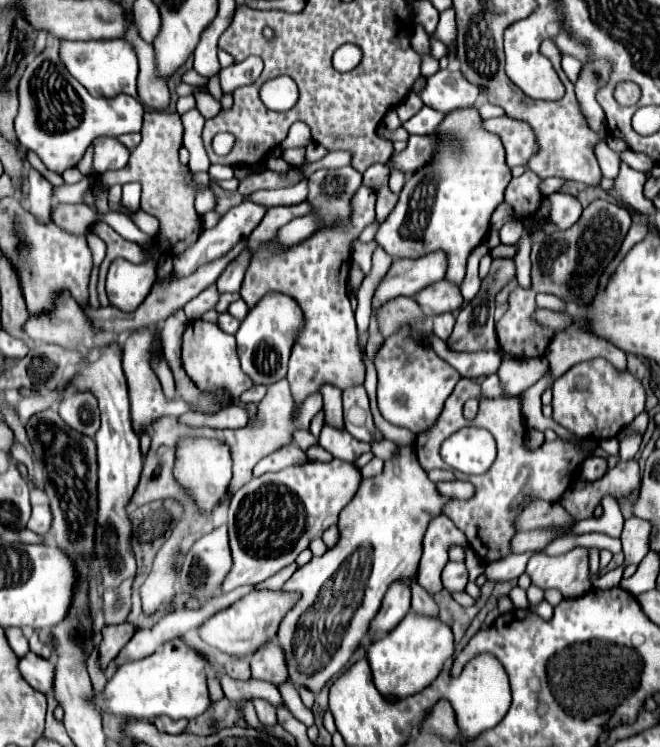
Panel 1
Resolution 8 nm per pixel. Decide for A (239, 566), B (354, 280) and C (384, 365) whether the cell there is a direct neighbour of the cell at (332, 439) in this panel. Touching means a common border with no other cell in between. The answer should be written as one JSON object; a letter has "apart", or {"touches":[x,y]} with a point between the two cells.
{"A":{"touches":[344,460]},"B":"apart","C":"apart"}

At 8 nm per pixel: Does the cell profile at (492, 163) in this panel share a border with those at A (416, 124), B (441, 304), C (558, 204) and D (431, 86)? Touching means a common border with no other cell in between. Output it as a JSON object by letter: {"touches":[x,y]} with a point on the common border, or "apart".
{"A":{"touches":[441,123]},"B":{"touches":[451,282]},"C":"apart","D":{"touches":[460,109]}}

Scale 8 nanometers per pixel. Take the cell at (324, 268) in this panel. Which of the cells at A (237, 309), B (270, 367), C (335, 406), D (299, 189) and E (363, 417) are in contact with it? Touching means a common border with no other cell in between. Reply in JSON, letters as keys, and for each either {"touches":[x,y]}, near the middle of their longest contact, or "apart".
{"A":{"touches":[245,303]},"B":{"touches":[300,326]},"C":{"touches":[332,385]},"D":{"touches":[287,205]},"E":{"touches":[352,386]}}

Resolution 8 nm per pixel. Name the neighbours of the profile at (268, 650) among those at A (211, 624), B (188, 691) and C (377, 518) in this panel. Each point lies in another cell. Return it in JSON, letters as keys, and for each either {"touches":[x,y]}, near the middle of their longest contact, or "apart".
{"A":{"touches":[260,646]},"B":"apart","C":{"touches":[283,656]}}

